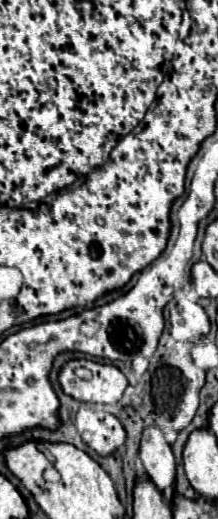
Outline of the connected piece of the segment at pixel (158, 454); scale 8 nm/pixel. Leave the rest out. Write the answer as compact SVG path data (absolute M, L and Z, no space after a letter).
M146 426L140 440L140 458L150 480L166 492L174 484L176 462L170 444L158 426Z

